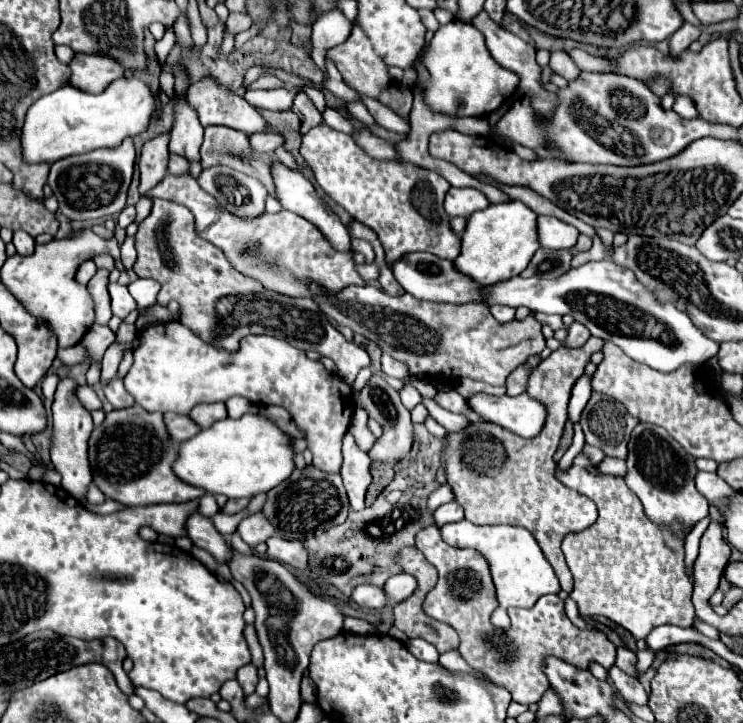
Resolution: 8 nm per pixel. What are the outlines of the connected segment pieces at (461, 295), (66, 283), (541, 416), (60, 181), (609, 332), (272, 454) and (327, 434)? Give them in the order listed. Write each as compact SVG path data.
M417 252L407 254L401 262L395 262L393 274L397 282L409 292L411 296L419 300L429 302L449 302L449 304L471 304L471 302L483 302L483 284L471 280L467 274L459 272L451 260L441 260L429 252Z
M83 230L79 236L51 240L47 244L37 244L31 256L15 254L7 258L1 270L1 280L13 292L13 296L25 306L25 310L37 320L45 322L53 336L57 338L59 348L75 346L87 334L95 322L93 298L87 292L85 284L75 282L75 272L81 262L95 258L101 252L109 252L113 258L119 258L117 240L103 240L93 230Z
M475 394L467 402L483 418L503 426L505 430L521 438L537 436L547 418L543 402L531 398L529 394L519 394L515 398L507 394L505 396Z
M125 138L117 148L101 148L89 154L69 156L53 162L47 184L59 200L59 212L69 220L97 220L125 208L127 190L135 168L133 140Z
M609 258L581 264L553 280L515 276L499 282L497 298L493 298L493 302L487 306L493 304L505 304L513 308L527 306L531 312L543 314L569 314L587 326L593 336L617 344L629 358L661 372L673 372L683 364L701 366L719 352L719 344L705 338L705 334L697 330L685 312L677 310L677 306L671 302L661 302L657 294L641 284L629 268L617 266Z
M243 414L241 418L225 418L221 422L215 422L211 428L205 428L191 440L179 444L179 458L177 464L173 464L173 470L183 482L201 486L209 494L225 494L227 498L253 498L255 494L269 492L273 486L285 482L295 470L293 458L293 438L287 432L283 432L267 416Z
M165 322L147 328L141 336L141 346L135 350L135 362L131 370L125 376L125 388L129 394L133 394L135 402L143 406L149 412L177 412L177 414L189 414L193 406L201 402L225 402L231 396L245 396L253 404L275 404L285 406L301 430L307 434L309 450L313 454L315 468L339 474L343 456L341 456L341 438L349 428L351 416L355 412L355 400L353 400L353 388L339 378L333 372L327 372L321 362L309 360L303 350L291 346L287 340L275 338L275 336L245 336L241 340L241 348L237 352L217 350L215 346L201 342L189 328L185 328L181 322Z

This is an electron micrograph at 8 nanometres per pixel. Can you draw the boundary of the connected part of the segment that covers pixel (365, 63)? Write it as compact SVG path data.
M353 24L353 32L347 42L331 48L327 58L333 58L343 80L347 80L355 90L377 98L377 94L389 84L387 66L373 52L373 46L365 32Z

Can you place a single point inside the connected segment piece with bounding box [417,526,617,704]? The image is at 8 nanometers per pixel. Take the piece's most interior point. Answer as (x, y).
(464, 598)

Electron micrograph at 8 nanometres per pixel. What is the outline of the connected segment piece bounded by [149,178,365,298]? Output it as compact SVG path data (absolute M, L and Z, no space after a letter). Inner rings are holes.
M169 178L161 182L149 198L167 198L187 206L195 216L197 236L205 238L213 246L219 246L237 272L257 280L267 290L275 290L291 298L311 298L307 286L309 282L315 282L329 294L337 294L353 284L365 286L365 280L355 270L353 250L335 250L317 226L289 210L281 210L277 214L265 212L255 218L239 218L221 208L219 202L193 178Z

